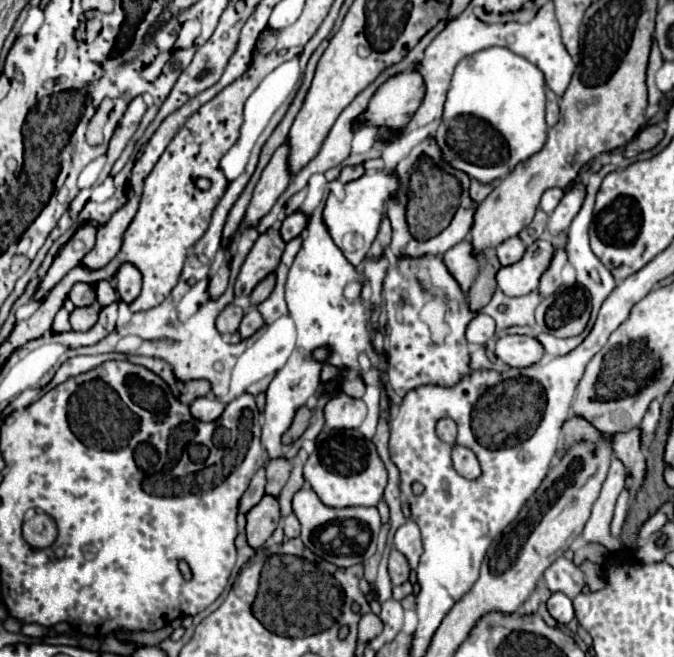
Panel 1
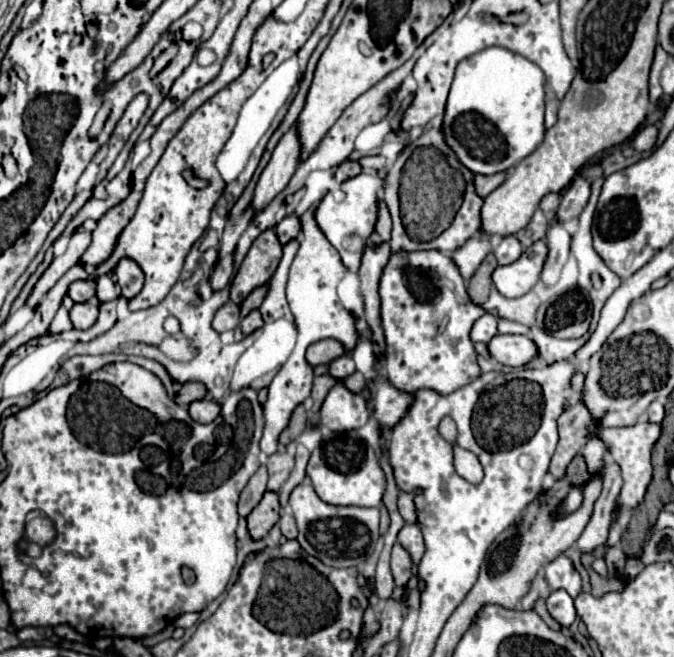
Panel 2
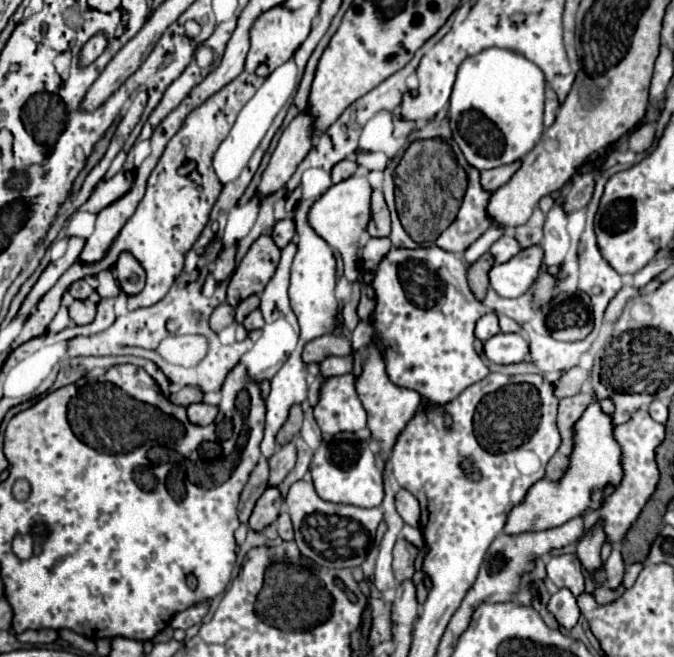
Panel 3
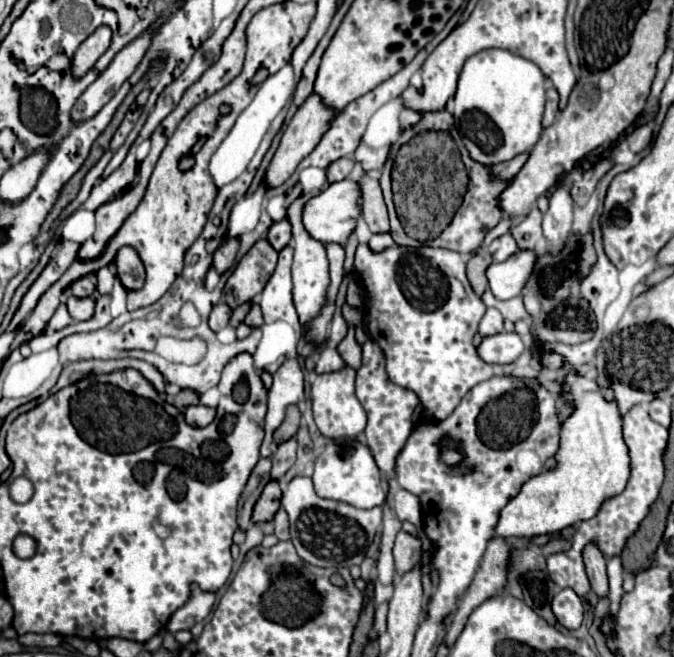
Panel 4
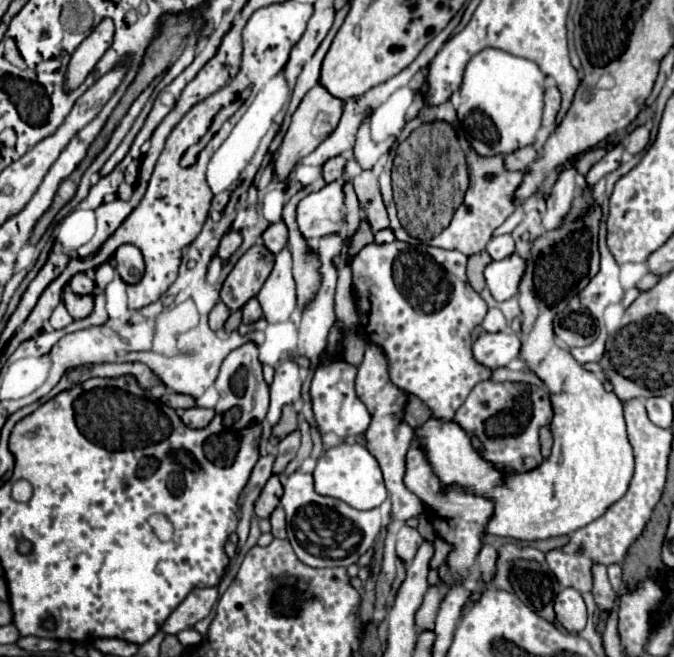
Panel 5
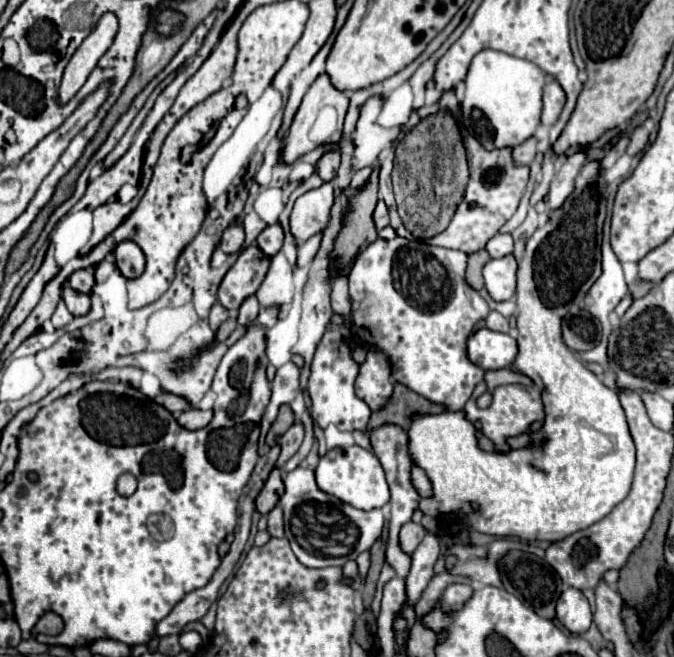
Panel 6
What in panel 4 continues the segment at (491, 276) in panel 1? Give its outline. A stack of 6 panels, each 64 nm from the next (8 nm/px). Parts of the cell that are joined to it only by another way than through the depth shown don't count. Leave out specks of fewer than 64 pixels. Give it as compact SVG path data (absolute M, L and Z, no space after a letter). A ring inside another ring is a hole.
M482 250L478 254L472 254L470 260L468 260L468 280L474 288L474 292L478 296L484 294L486 286L488 286L488 280L486 280L486 268L492 264L492 256L490 252Z

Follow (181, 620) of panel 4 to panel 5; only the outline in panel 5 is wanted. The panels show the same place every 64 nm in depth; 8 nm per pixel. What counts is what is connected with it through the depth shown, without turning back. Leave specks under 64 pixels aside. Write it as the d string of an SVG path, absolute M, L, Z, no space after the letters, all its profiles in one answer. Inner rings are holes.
M218 587L195 588L188 598L168 616L162 630L166 634L178 634L180 630L192 628L198 620L206 618L218 600Z

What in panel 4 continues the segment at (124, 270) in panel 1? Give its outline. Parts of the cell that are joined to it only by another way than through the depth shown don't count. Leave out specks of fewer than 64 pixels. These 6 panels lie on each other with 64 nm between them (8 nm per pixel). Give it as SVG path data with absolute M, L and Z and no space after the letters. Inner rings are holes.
M124 246L118 252L114 264L116 264L116 274L118 274L118 278L120 278L120 282L122 282L124 288L128 288L128 290L140 290L144 286L144 264L136 256L134 248Z

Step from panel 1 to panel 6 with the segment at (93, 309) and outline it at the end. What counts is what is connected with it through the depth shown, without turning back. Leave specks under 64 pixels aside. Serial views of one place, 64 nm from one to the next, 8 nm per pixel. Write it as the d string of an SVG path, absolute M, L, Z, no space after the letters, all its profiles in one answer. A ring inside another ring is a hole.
M64 286L62 298L64 298L66 308L70 310L72 316L84 316L84 314L88 314L88 310L90 310L90 296L88 294L80 294L80 292Z

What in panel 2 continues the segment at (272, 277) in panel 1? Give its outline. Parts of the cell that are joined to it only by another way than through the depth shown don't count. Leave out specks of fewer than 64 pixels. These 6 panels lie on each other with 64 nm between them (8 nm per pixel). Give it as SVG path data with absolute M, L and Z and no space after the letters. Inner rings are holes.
M262 284L262 286L258 286L256 290L252 290L252 292L250 292L250 296L242 302L242 318L244 318L248 312L252 312L252 310L260 308L260 304L262 304L262 300L264 300L266 292L268 292L268 284Z

